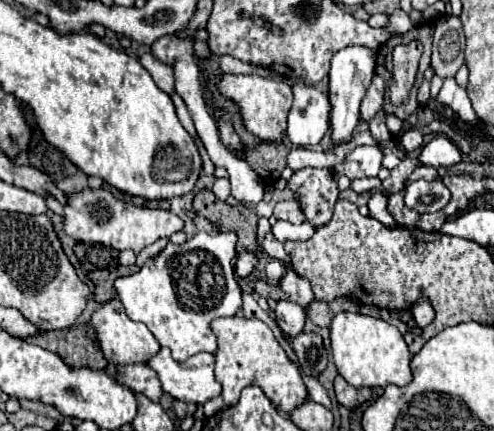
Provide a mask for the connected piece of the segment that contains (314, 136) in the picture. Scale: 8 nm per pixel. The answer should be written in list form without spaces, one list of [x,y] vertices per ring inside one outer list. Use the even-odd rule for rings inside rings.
[[[283,79],[291,85],[293,105],[287,121],[287,137],[297,147],[317,145],[329,131],[329,97],[315,87]]]

